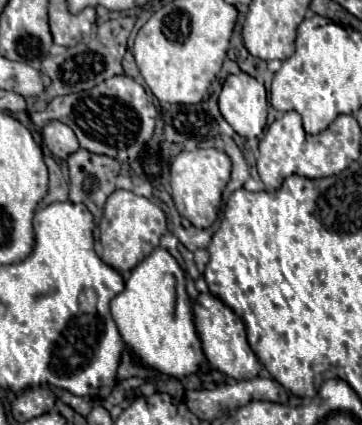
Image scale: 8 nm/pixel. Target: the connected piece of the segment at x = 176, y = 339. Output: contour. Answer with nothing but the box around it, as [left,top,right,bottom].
[111,247,207,379]

